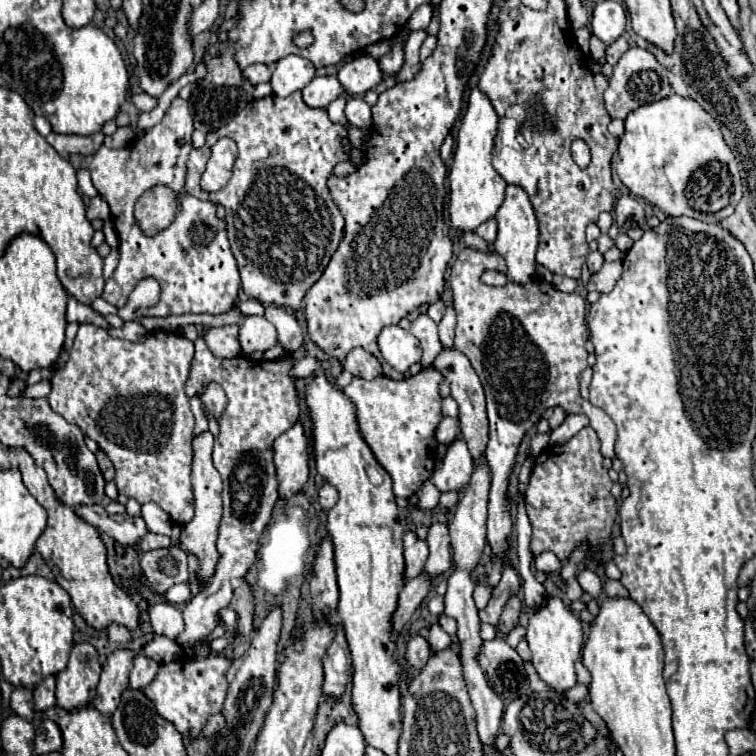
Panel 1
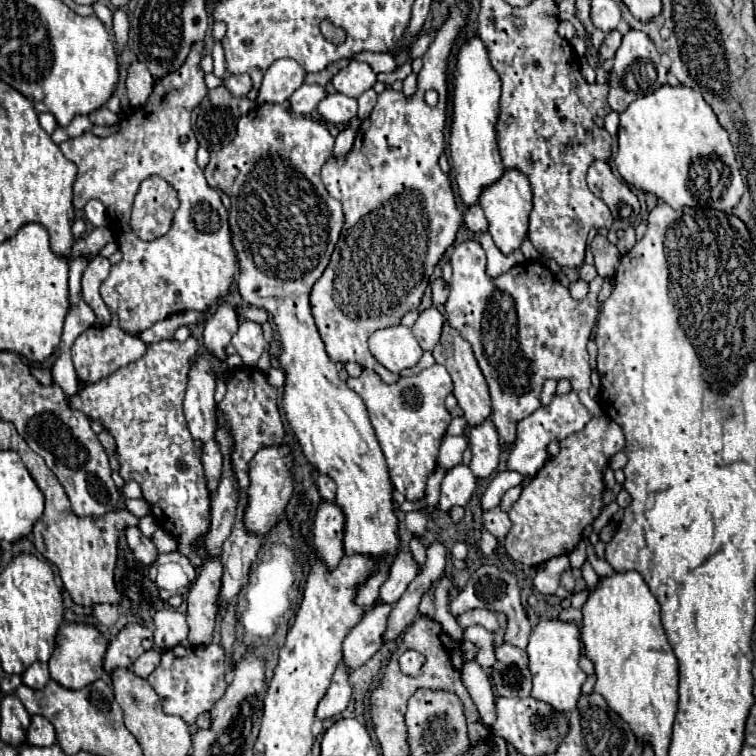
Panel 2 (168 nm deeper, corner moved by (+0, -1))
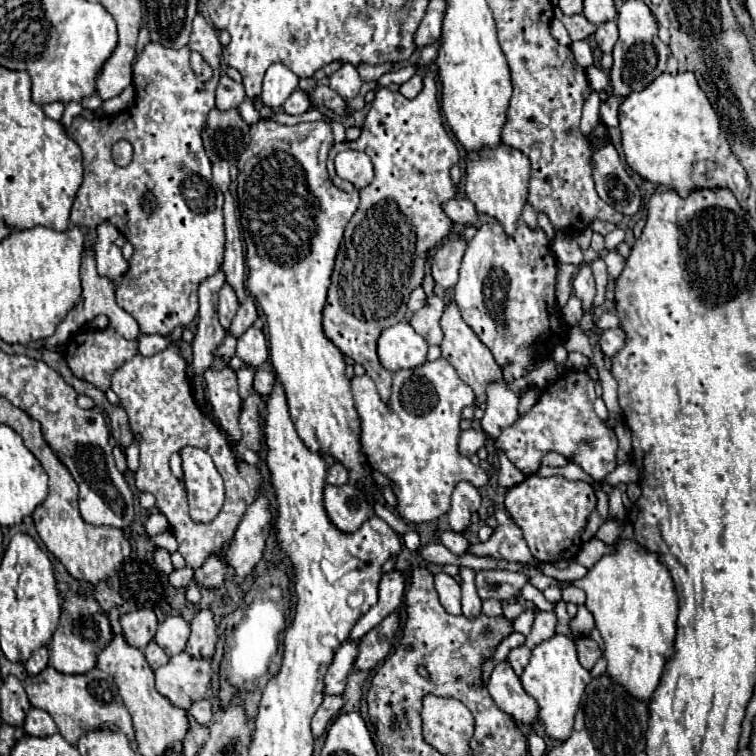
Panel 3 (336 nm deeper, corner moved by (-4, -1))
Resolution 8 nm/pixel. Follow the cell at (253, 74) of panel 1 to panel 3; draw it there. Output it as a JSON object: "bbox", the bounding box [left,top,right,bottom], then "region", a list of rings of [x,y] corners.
{"bbox":[217,75,245,109],"region":[[[221,75],[217,85],[217,109],[237,109],[239,103],[245,101],[245,87],[243,83],[233,81],[229,75]]]}

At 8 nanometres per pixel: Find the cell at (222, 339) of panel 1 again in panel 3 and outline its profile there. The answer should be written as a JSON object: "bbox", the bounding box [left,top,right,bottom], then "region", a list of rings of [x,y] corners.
{"bbox":[219,285,237,331],"region":[[[225,285],[219,291],[219,321],[225,327],[225,331],[229,331],[235,313],[237,313],[237,297],[235,297],[233,289],[229,285]]]}

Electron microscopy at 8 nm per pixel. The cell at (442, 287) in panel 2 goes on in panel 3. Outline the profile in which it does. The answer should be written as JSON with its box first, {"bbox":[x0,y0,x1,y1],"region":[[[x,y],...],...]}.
{"bbox":[431,237,465,289],"region":[[[455,237],[453,241],[449,241],[447,245],[441,245],[433,251],[433,263],[431,263],[431,273],[435,283],[439,283],[445,289],[453,289],[457,283],[457,271],[463,259],[463,251],[465,251],[465,241],[459,237]]]}

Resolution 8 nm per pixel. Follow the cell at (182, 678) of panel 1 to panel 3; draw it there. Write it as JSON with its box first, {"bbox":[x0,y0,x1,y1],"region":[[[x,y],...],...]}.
{"bbox":[155,651,213,711],"region":[[[183,651],[155,671],[155,681],[157,691],[167,697],[173,707],[189,711],[195,701],[213,699],[211,675],[211,659],[195,659]]]}

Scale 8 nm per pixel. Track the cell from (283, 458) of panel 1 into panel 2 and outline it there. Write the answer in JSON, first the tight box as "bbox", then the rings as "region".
{"bbox":[243,447,293,535],"region":[[[263,447],[249,463],[249,489],[247,489],[247,507],[243,515],[245,531],[253,535],[267,535],[277,523],[279,515],[285,511],[285,505],[293,493],[293,479],[289,467],[293,463],[291,451],[287,447]]]}

